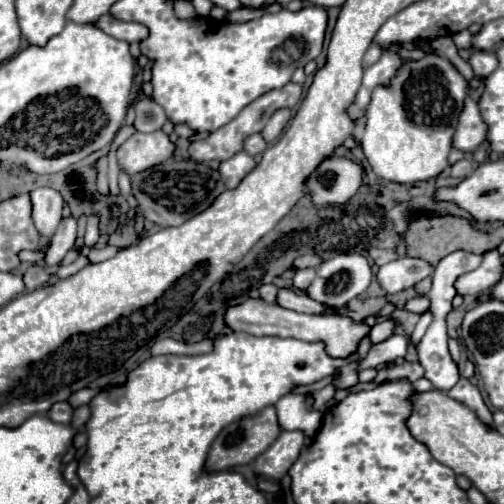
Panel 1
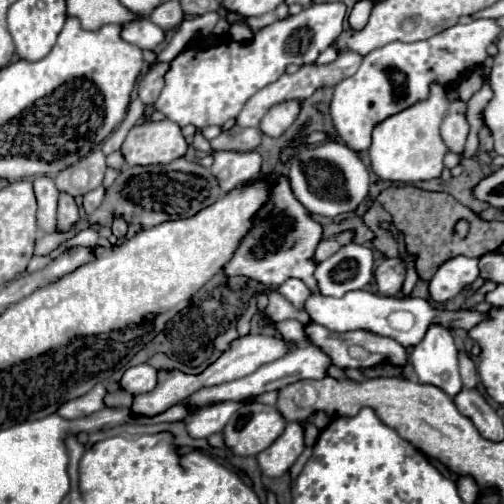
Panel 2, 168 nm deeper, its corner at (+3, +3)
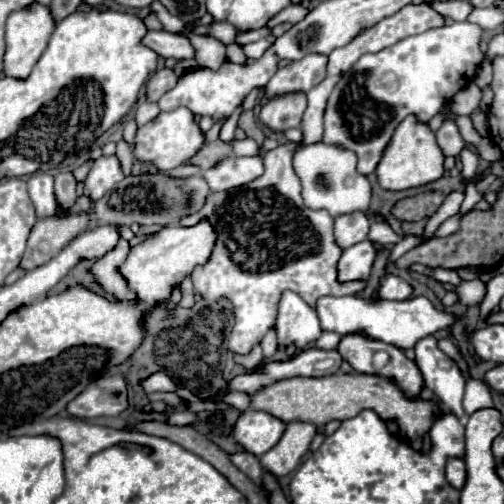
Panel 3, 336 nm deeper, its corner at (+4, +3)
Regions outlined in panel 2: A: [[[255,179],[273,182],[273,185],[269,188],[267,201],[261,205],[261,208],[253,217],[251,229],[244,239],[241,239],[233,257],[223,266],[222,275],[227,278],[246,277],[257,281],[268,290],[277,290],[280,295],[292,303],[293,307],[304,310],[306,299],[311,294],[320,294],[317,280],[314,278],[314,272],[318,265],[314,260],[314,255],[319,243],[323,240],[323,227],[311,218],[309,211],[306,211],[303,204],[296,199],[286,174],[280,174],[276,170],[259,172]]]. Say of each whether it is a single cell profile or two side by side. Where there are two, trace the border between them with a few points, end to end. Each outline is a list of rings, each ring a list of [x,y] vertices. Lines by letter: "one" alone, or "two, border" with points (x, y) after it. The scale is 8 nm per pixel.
A: two, border (274, 288), (289, 277), (294, 277), (298, 278), (311, 293)

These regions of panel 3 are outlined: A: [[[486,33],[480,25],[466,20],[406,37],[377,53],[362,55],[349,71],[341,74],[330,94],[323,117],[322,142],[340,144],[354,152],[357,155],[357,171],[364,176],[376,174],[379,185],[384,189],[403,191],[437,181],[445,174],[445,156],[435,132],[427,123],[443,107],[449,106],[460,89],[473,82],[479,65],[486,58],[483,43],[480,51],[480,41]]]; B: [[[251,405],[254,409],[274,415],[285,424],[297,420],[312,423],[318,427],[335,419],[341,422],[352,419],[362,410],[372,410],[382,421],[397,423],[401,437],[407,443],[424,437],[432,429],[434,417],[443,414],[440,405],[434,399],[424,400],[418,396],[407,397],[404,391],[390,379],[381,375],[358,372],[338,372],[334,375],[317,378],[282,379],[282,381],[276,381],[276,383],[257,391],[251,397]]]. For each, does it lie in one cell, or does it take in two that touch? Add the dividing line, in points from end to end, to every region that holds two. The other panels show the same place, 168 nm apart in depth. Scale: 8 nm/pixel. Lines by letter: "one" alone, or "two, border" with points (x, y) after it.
A: two, border (426, 123), (419, 120), (413, 114), (408, 114), (393, 130), (383, 148), (374, 172)
B: one

